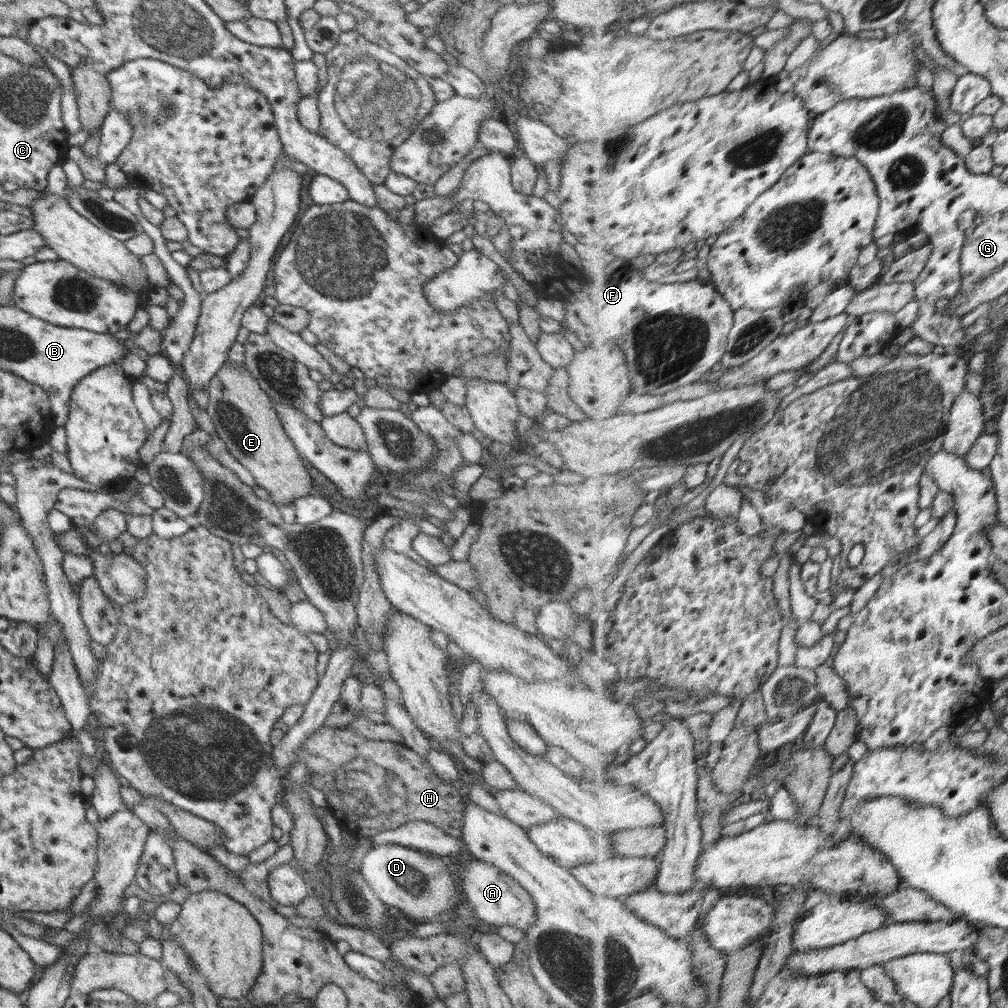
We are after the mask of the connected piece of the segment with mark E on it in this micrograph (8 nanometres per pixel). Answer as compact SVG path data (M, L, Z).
M225 362L209 382L208 396L208 407L205 410L214 423L215 433L224 440L232 457L250 471L255 483L260 488L267 490L270 494L270 501L275 505L279 502L288 504L297 498L311 495L310 490L313 481L302 463L300 454L288 438L281 420L274 410L270 396L260 388L258 381L244 365L239 366L239 364Z

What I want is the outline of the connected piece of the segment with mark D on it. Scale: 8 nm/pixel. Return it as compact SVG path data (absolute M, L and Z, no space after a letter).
M397 844L376 845L362 859L359 873L384 904L398 908L400 912L407 914L411 921L427 922L437 918L438 914L454 911L458 906L460 886L454 884L453 865L446 865L438 856L426 856L422 851Z

